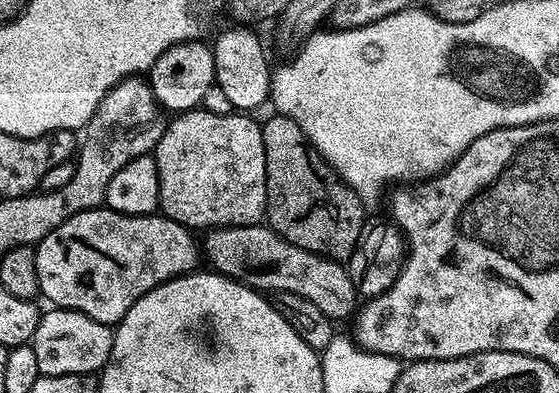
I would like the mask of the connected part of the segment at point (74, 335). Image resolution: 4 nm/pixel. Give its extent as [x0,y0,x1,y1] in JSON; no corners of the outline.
[30,307,114,376]

